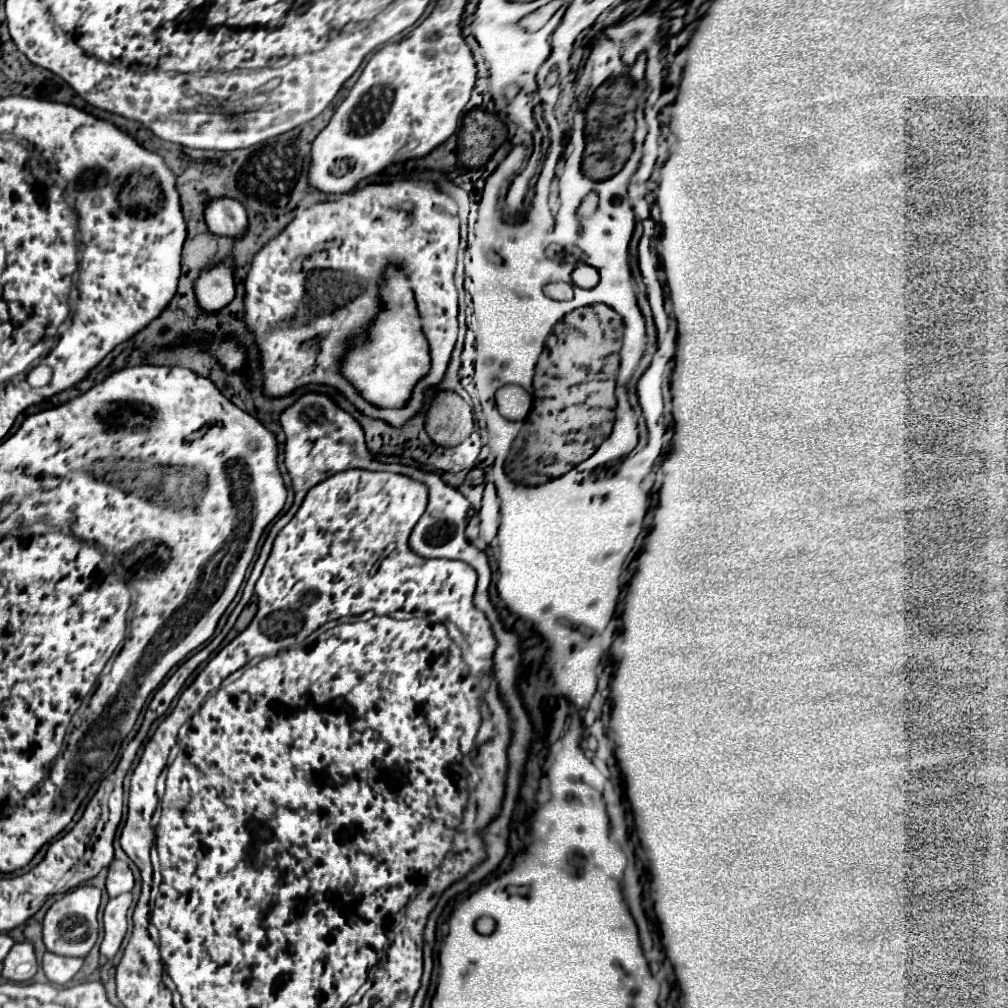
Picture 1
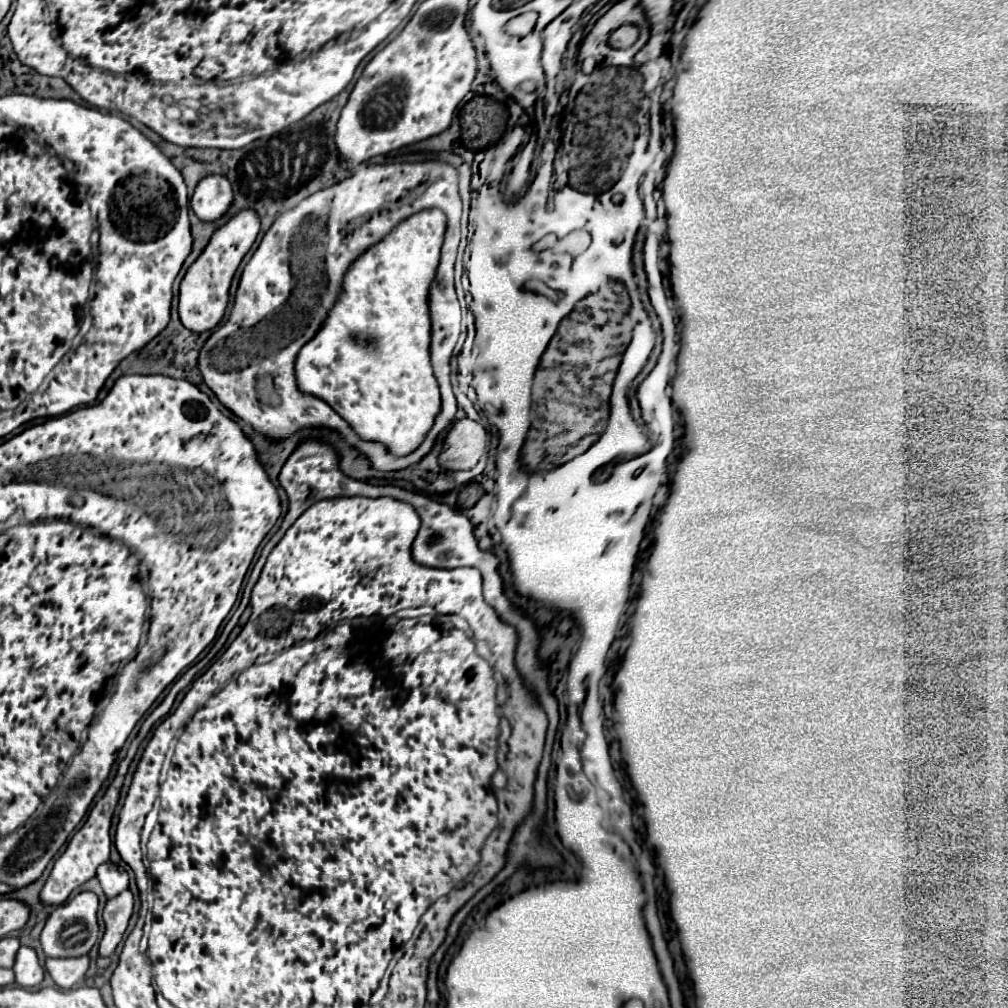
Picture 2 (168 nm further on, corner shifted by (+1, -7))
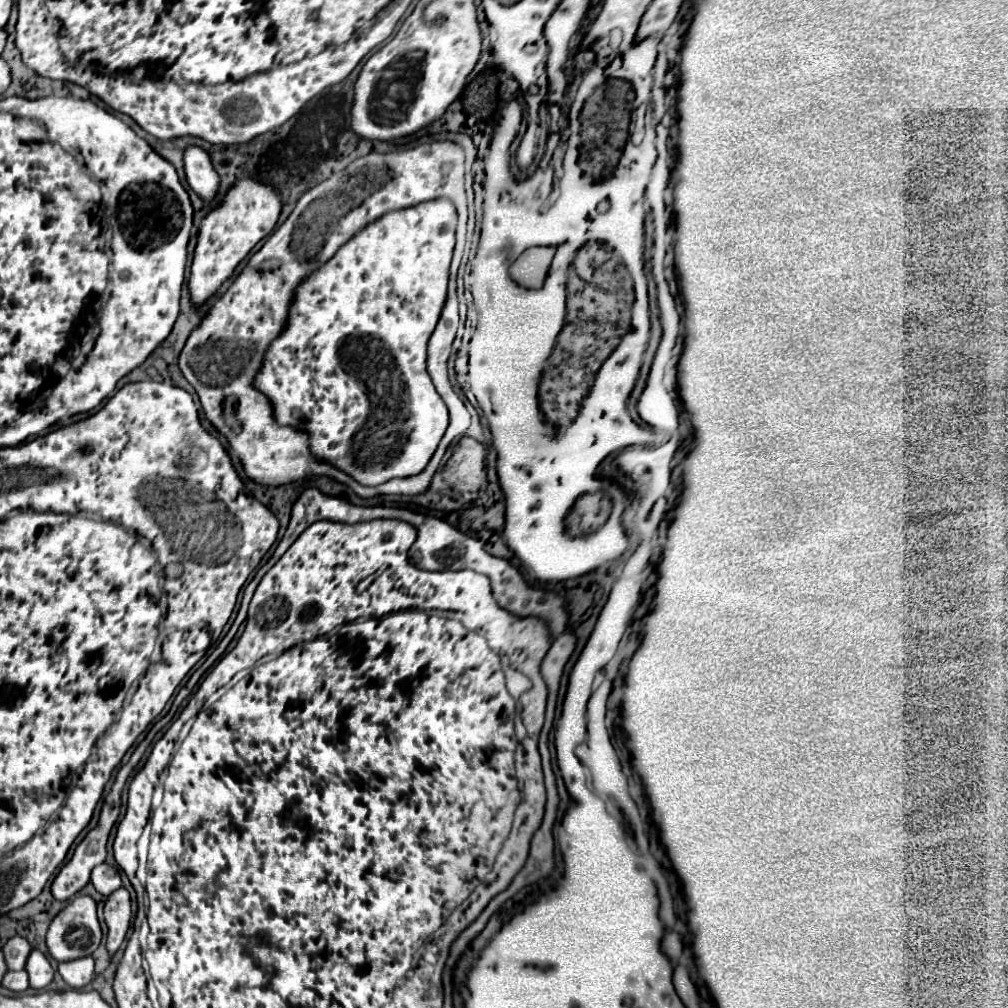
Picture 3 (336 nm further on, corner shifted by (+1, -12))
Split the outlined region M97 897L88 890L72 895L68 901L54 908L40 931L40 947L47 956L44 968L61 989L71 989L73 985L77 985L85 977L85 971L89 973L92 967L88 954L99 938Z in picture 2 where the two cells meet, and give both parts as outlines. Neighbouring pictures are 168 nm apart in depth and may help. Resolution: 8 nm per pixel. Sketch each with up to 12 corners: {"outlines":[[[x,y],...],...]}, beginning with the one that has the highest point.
{"outlines":[[[98,896],[56,906],[40,931],[47,958],[88,955],[99,938]],[[88,955],[47,958],[47,973],[61,989],[71,989],[89,973]]]}

